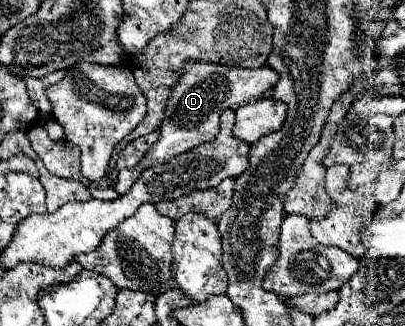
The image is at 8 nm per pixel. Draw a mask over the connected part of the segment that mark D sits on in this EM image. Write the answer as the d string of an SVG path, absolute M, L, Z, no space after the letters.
M187 61L177 77L177 85L173 85L169 93L169 101L165 107L165 115L159 127L159 141L151 145L151 149L145 153L141 163L131 169L123 169L119 173L117 183L113 189L117 195L125 195L127 189L139 179L139 175L155 165L163 165L175 155L181 155L209 139L213 139L219 133L219 115L225 109L239 109L243 103L249 103L251 99L259 99L265 91L271 91L279 81L279 73L269 69L269 65L263 65L259 69L245 69L245 67L229 67L229 65L215 65L211 61Z

